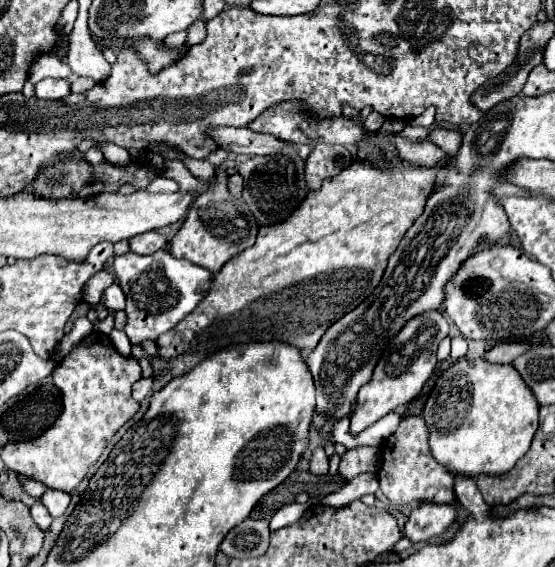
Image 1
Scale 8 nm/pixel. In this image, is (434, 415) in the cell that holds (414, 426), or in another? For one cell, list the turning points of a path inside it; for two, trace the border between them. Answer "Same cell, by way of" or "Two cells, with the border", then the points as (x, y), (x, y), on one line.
Two cells, with the border (422, 415), (428, 425), (429, 445), (434, 458), (456, 476)

